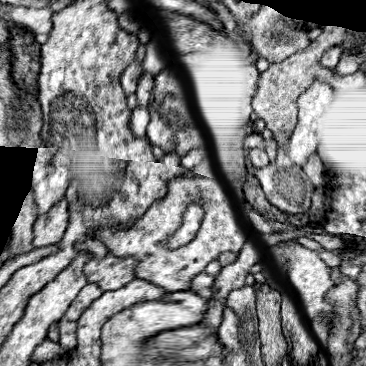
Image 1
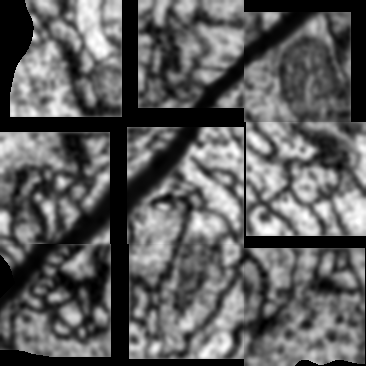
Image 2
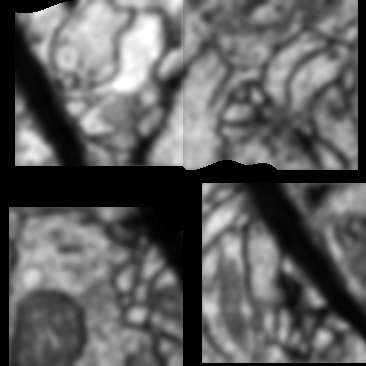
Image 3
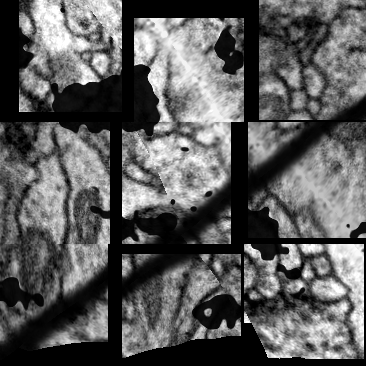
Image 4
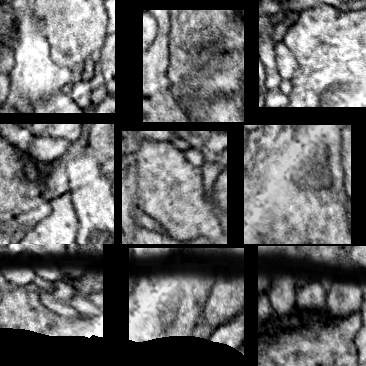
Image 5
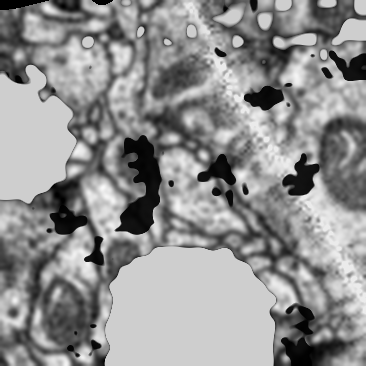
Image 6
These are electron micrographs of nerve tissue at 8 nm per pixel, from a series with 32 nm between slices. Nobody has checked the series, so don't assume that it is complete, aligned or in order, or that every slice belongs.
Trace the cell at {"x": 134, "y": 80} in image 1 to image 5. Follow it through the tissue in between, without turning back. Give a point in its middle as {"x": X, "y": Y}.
{"x": 286, "y": 63}

